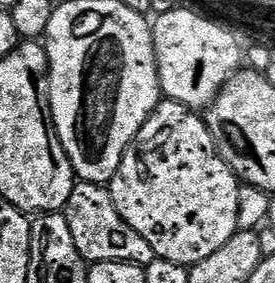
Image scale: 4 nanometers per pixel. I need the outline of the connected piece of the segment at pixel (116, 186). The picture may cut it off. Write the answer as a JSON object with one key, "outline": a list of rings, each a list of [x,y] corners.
{"outline":[[[163,99],[144,122],[108,185],[120,218],[141,234],[159,260],[193,266],[239,232],[240,181],[195,109]]]}

